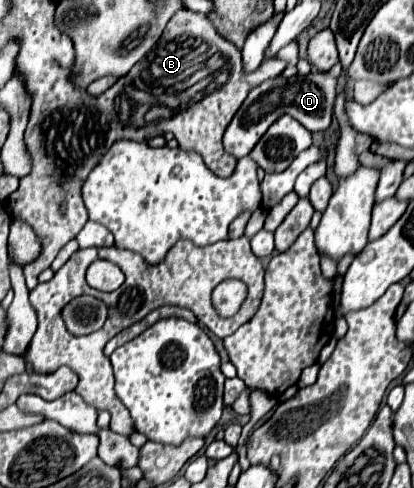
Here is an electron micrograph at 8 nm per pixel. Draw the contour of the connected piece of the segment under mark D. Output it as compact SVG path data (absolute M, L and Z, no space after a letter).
M336 64L330 72L310 72L308 76L294 76L294 78L272 78L256 88L250 90L248 98L232 118L230 126L224 132L224 148L228 154L234 154L236 158L248 156L258 144L258 140L266 134L268 126L276 122L282 114L290 114L296 118L308 132L318 134L326 132L332 124L334 114L334 98L336 98L336 82L340 76L340 64Z

